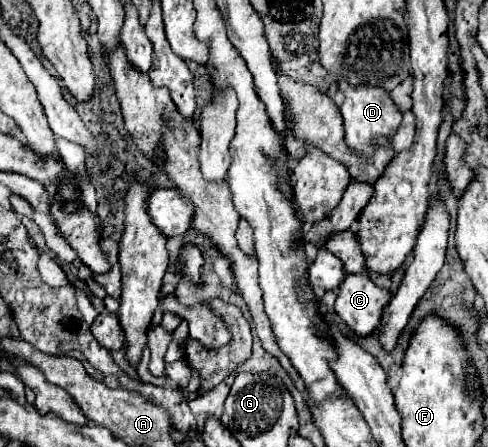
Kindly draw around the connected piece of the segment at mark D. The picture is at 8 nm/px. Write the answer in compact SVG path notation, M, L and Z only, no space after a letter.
M339 80L339 92L345 96L341 104L341 114L345 122L345 140L347 144L351 144L355 152L371 154L375 150L371 140L379 136L387 136L389 140L393 138L393 130L397 130L397 126L401 124L401 112L397 110L391 96L383 92L383 88L375 88L369 84L351 86L347 80Z

